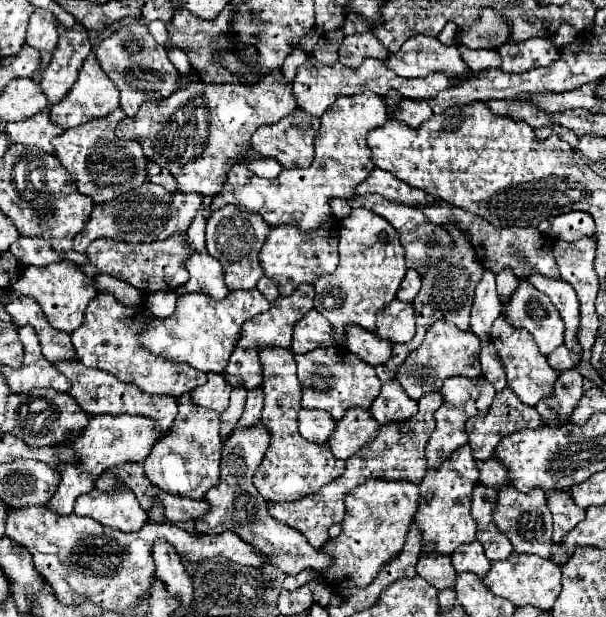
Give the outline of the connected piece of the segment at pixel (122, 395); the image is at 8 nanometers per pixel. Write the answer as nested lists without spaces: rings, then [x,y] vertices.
[[[66,360],[66,362],[56,362],[54,364],[58,372],[62,372],[70,380],[70,394],[76,398],[78,406],[86,414],[138,414],[138,416],[148,416],[154,420],[160,428],[170,428],[174,418],[176,418],[176,398],[170,396],[152,396],[144,394],[138,390],[134,384],[124,384],[118,378],[114,378],[110,372],[104,370],[92,370],[82,366],[78,360]]]

